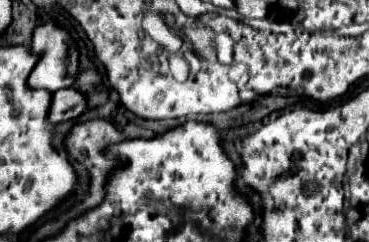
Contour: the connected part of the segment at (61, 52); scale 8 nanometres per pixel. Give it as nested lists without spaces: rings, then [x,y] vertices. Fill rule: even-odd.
[[[55,20],[41,22],[33,28],[31,50],[41,54],[41,62],[33,68],[33,72],[29,76],[29,86],[31,88],[45,88],[49,92],[57,92],[57,90],[69,88],[77,82],[77,76],[79,76],[79,50],[77,50],[77,44],[73,40],[65,42],[65,30]]]

